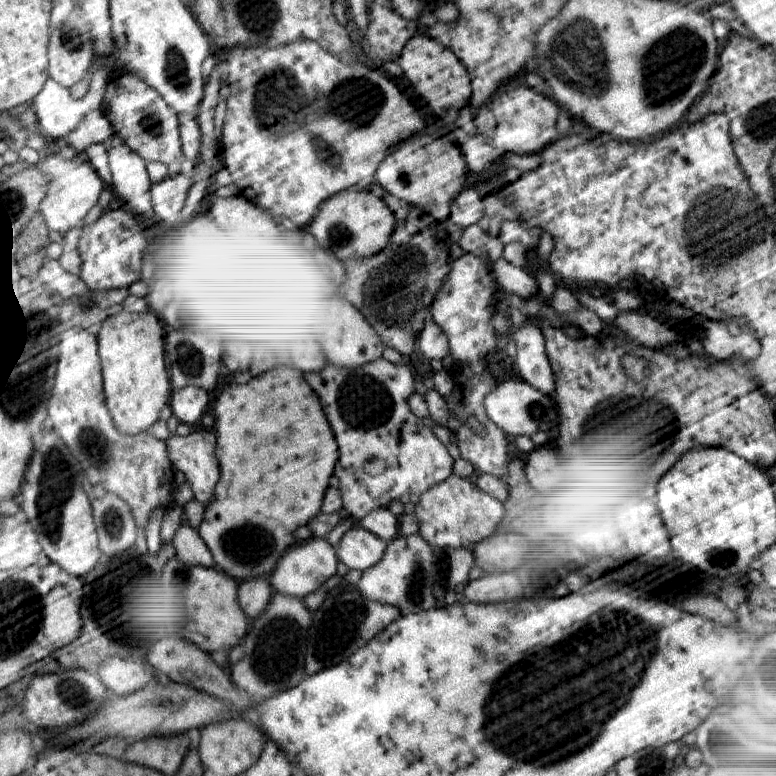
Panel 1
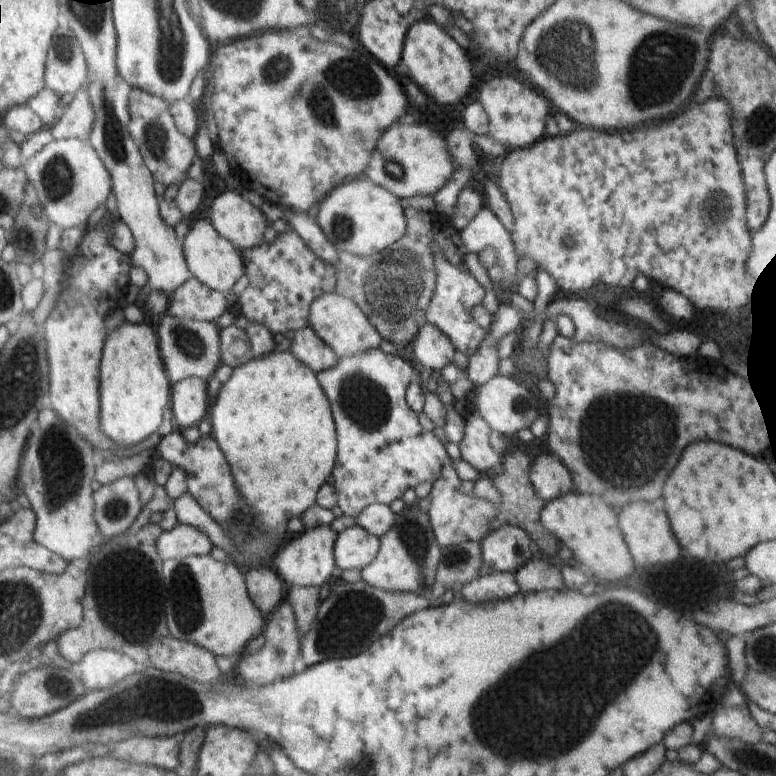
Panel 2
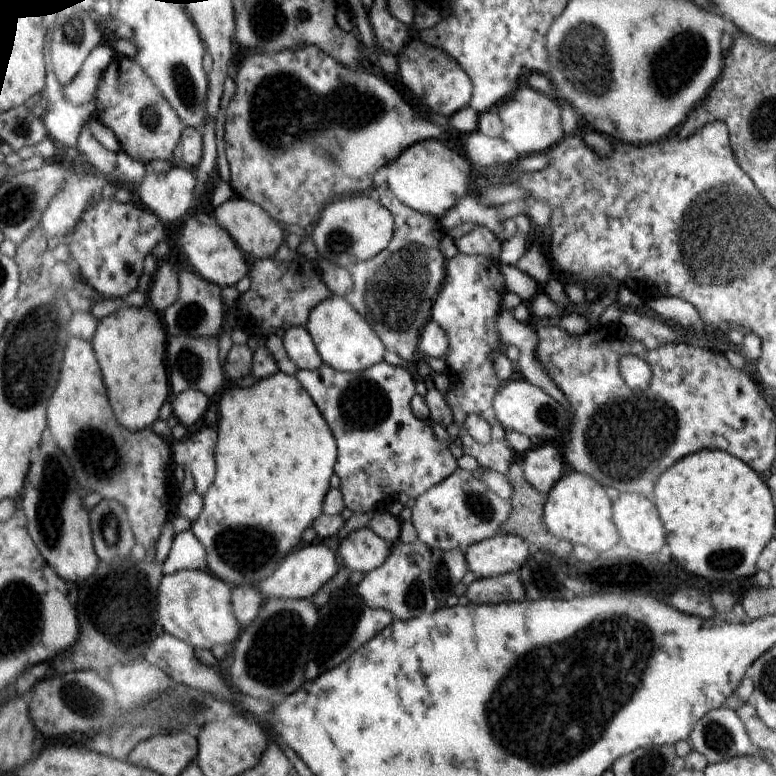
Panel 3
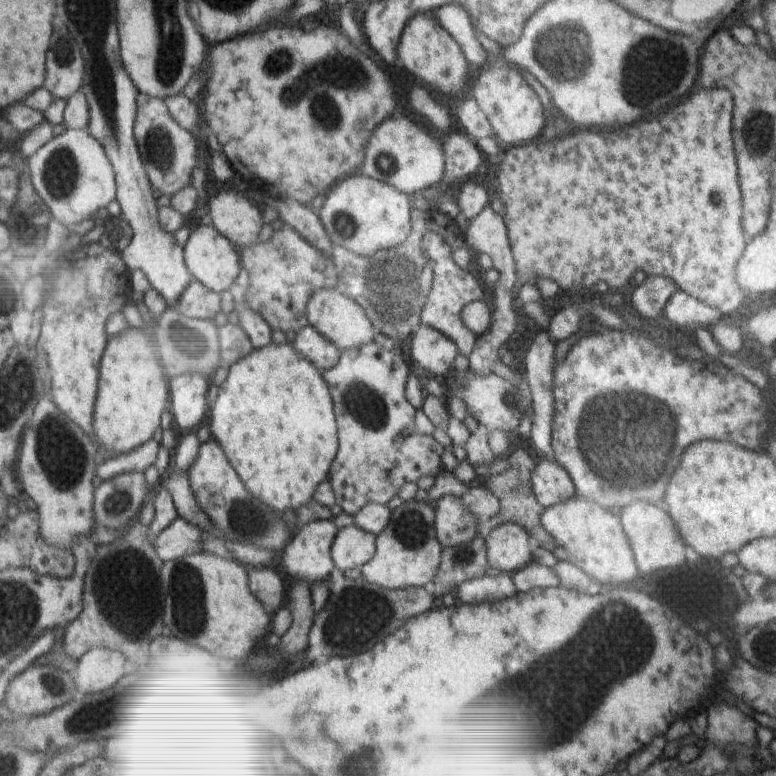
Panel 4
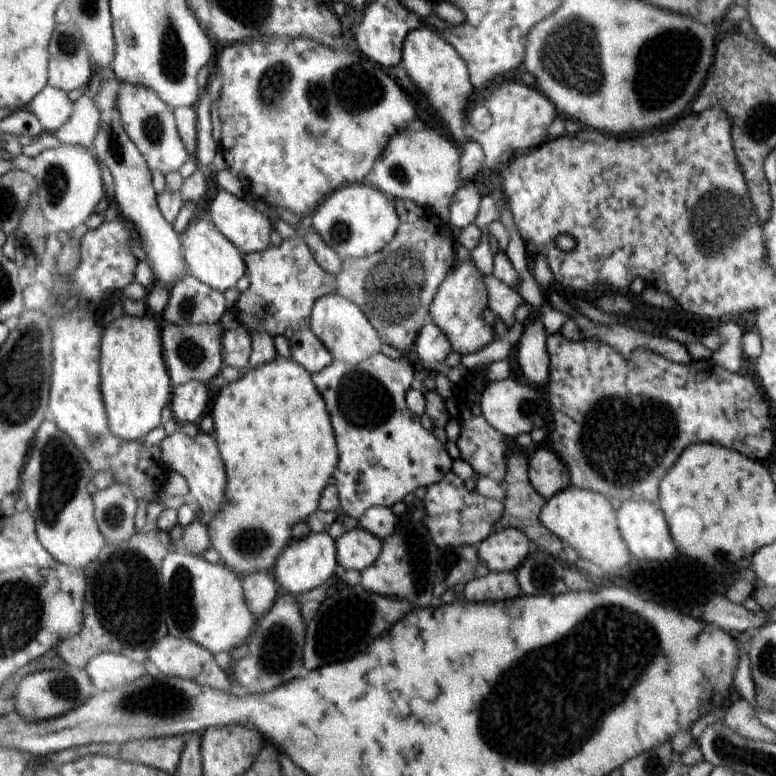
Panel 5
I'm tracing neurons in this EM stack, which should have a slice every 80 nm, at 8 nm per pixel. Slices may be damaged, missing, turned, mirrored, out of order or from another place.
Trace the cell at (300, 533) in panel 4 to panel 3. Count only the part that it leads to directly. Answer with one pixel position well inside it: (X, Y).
(303, 574)

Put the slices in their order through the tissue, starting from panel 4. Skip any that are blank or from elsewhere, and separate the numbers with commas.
4, 2, 5, 1, 3

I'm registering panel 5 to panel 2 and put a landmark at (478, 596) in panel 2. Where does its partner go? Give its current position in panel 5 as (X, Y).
(478, 596)

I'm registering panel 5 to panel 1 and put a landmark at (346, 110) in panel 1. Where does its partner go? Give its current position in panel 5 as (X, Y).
(346, 110)

